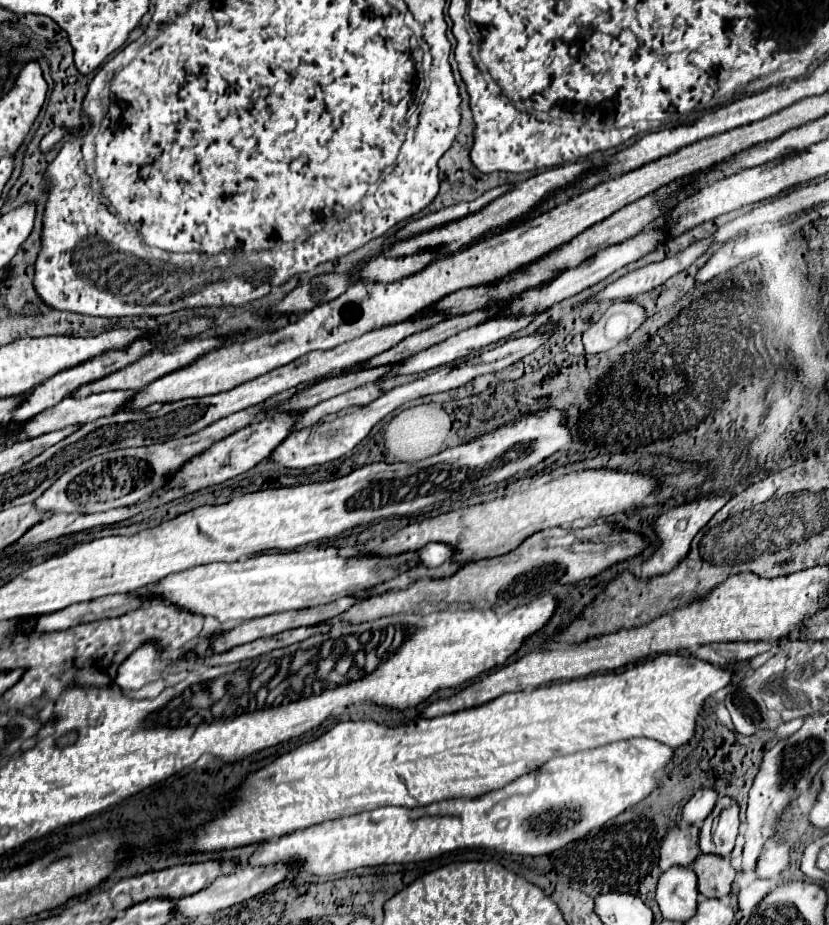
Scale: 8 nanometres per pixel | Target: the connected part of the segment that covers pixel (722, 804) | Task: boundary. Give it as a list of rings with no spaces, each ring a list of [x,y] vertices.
[[[719,798],[715,810],[703,822],[699,846],[703,854],[727,858],[735,848],[739,828],[739,806],[731,798]]]

